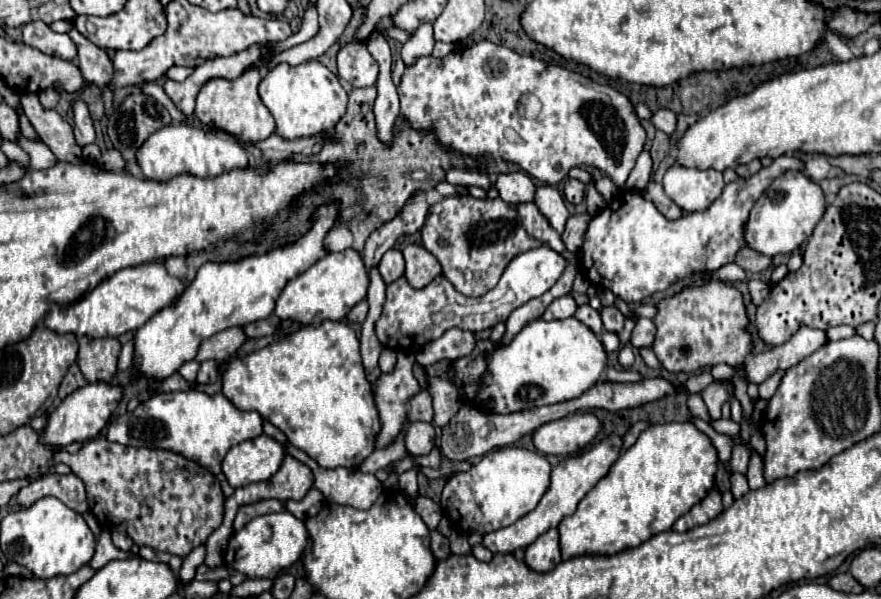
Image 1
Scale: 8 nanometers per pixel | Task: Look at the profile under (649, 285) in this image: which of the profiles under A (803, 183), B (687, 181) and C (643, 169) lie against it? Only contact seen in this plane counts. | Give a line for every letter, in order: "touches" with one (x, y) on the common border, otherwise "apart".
A: touches (760, 196)
B: touches (709, 205)
C: touches (633, 191)

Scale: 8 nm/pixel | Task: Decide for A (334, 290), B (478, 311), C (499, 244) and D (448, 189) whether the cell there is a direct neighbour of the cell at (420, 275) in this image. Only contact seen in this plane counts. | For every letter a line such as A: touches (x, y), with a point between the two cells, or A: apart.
A: apart
B: touches (421, 287)
C: touches (434, 257)
D: apart

